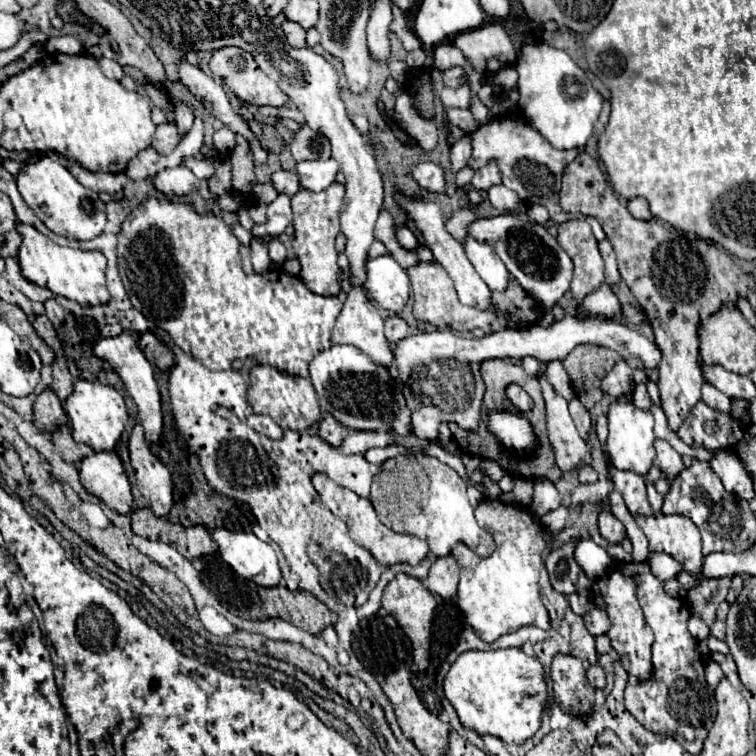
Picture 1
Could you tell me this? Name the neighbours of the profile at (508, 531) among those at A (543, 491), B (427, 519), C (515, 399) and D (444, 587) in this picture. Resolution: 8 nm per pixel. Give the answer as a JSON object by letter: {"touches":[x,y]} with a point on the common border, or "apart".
{"A":{"touches":[534,513]},"B":{"touches":[486,531]},"C":"apart","D":{"touches":[459,572]}}

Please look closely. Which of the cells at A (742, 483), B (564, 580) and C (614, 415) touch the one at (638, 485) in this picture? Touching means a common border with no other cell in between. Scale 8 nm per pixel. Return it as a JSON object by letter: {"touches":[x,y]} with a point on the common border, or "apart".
{"A":"apart","B":"apart","C":{"touches":[626,470]}}

